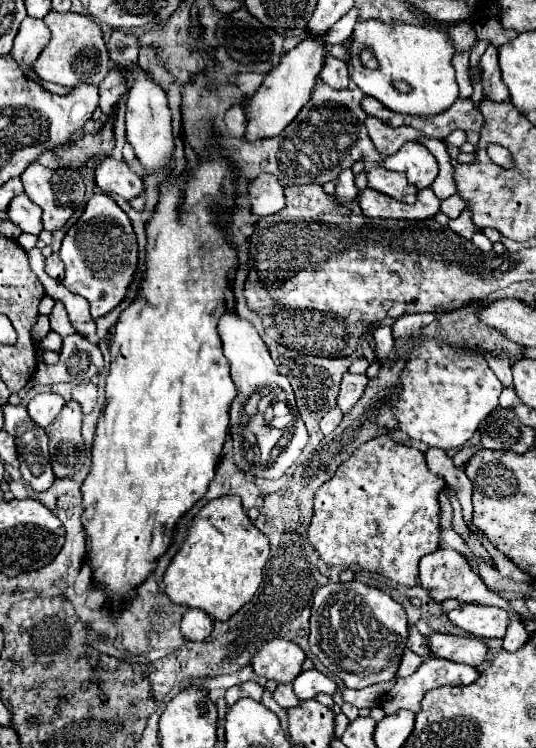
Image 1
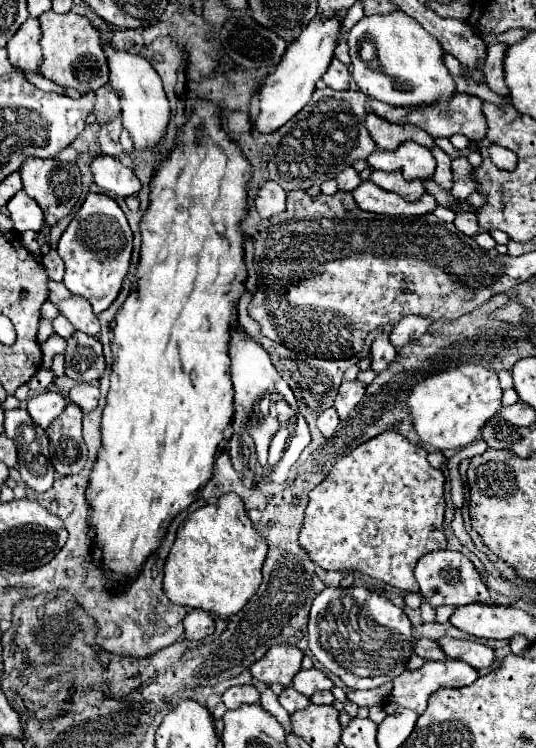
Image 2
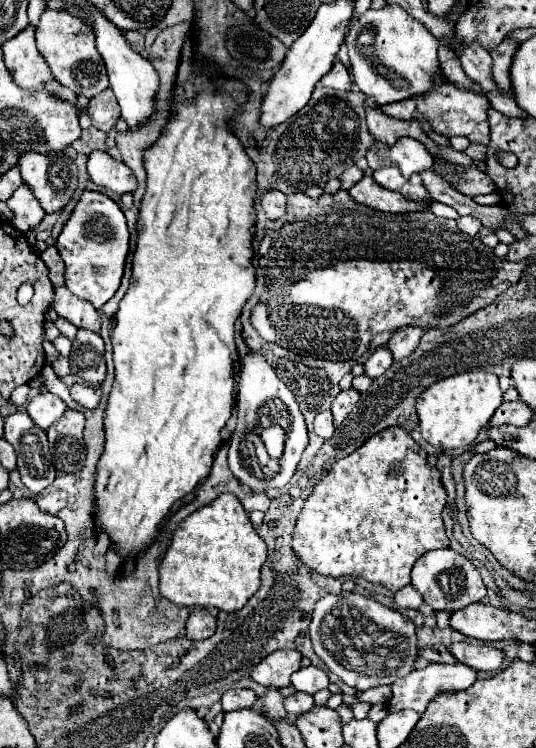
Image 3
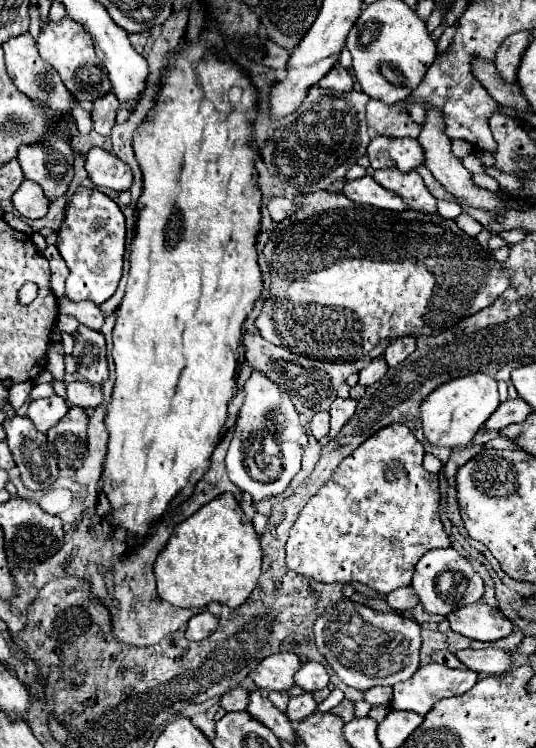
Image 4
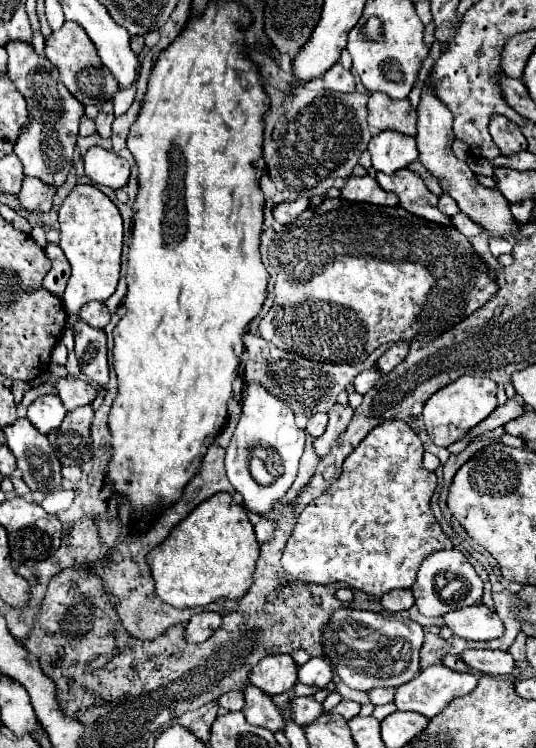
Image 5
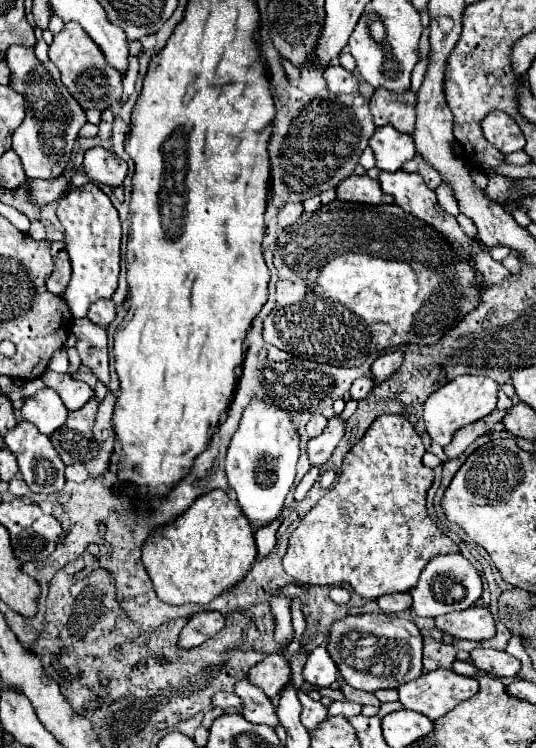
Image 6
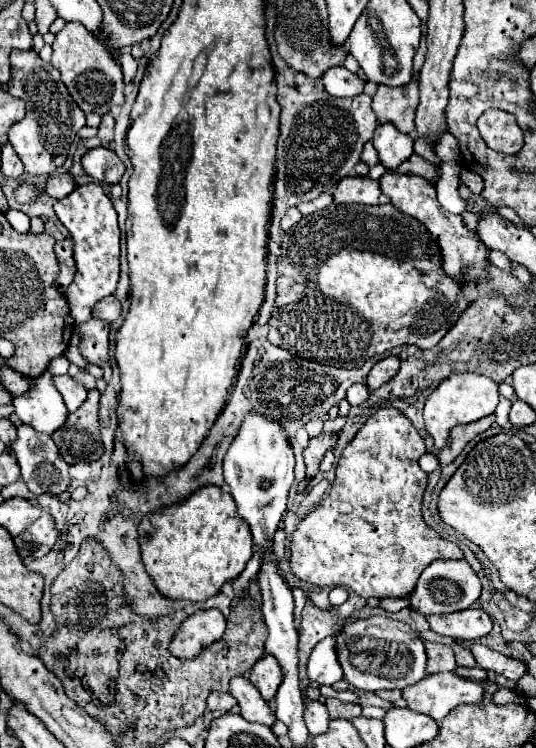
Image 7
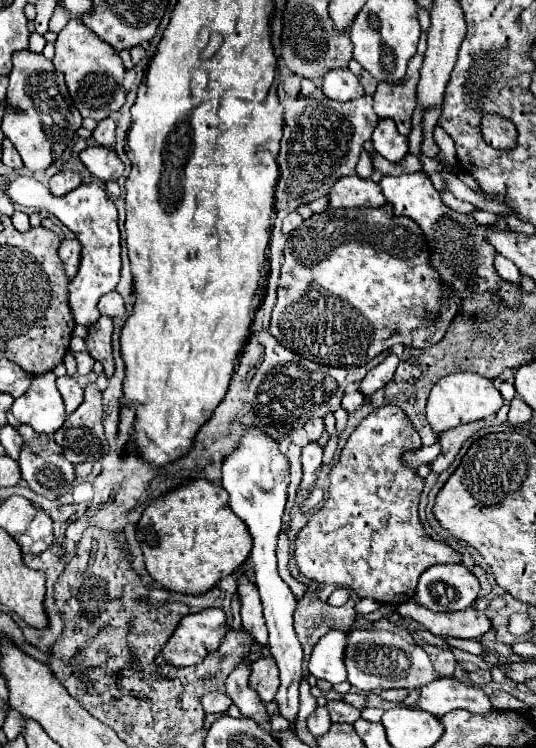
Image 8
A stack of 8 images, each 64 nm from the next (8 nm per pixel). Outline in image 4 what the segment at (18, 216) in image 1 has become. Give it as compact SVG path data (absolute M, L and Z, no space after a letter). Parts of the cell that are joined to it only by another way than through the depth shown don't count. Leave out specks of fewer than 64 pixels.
M24 180L20 184L12 196L12 204L24 218L42 218L50 206L44 190L34 180Z

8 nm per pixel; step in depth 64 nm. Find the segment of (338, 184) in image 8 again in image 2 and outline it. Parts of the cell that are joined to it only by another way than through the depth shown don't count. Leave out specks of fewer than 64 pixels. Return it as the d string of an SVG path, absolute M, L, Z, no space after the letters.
M366 180L358 188L354 188L352 196L360 208L386 216L422 216L434 212L436 208L436 200L432 200L432 196L428 194L424 194L416 202L408 202L394 192L382 190L372 180Z

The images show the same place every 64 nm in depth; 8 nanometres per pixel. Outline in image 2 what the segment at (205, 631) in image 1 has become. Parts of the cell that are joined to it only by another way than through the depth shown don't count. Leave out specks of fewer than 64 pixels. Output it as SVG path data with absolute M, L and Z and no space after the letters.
M190 610L184 618L186 640L204 640L214 634L214 618L204 610Z

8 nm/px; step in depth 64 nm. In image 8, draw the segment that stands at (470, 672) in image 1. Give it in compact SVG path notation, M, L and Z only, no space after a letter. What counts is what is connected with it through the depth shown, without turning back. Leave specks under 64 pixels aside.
M440 678L440 680L434 680L432 684L426 684L420 690L418 708L438 718L442 718L444 714L456 708L464 708L474 714L488 714L496 710L490 704L488 696L482 692L482 688L458 682L454 678Z

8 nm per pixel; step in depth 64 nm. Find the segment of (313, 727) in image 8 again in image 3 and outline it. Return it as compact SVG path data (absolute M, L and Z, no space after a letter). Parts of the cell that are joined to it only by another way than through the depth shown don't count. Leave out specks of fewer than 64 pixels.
M296 692L284 700L284 708L286 708L290 718L298 718L300 714L310 712L314 706L316 706L314 698L310 694L304 694L304 692Z

